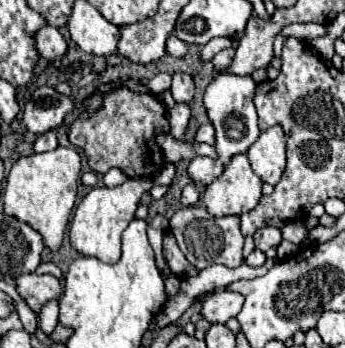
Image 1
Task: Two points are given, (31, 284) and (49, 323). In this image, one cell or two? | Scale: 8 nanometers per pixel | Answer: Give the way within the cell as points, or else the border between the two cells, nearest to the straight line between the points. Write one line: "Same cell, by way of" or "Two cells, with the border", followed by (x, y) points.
Two cells, with the border (40, 317), (41, 310), (45, 303), (51, 302), (52, 300), (59, 300)

